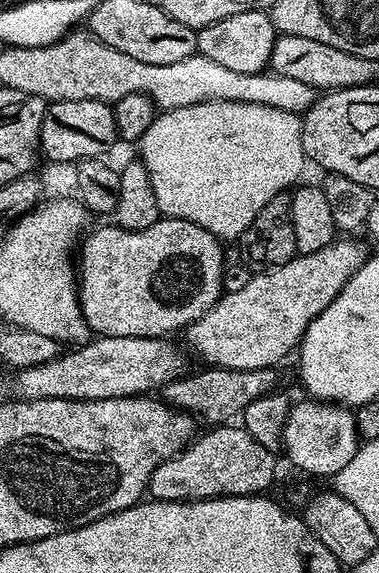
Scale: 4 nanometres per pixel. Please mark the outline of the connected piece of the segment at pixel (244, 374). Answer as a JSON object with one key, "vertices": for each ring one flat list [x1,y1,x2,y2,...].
{"vertices":[[210,366,209,371,186,373,179,379,173,379,160,388,159,395,169,406,179,411,188,411,198,420,206,419,209,425,225,425,232,417,240,416,241,412,251,405,251,401,259,401,259,397,269,395,278,390,277,371,271,367,263,369,227,369,226,367]]}

